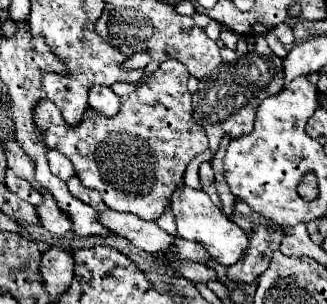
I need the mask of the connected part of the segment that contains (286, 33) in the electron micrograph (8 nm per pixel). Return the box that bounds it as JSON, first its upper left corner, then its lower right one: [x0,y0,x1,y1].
[272,24,296,46]

